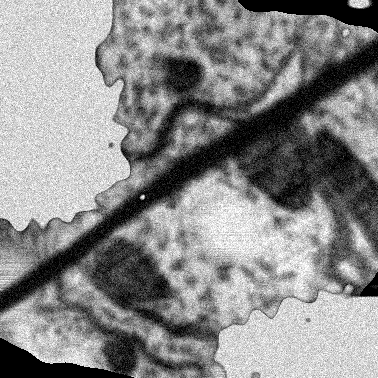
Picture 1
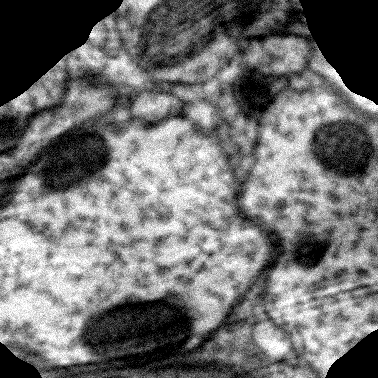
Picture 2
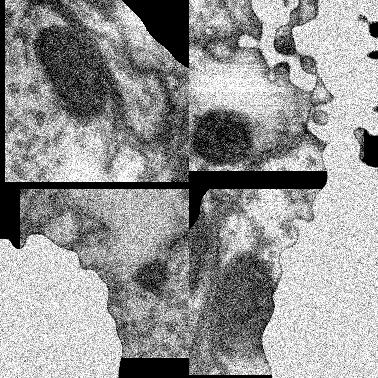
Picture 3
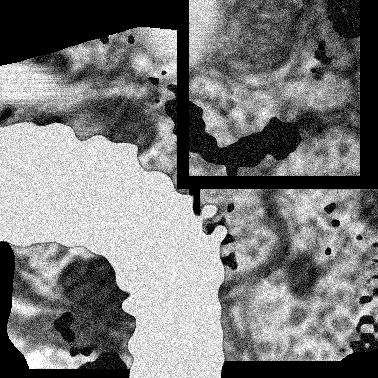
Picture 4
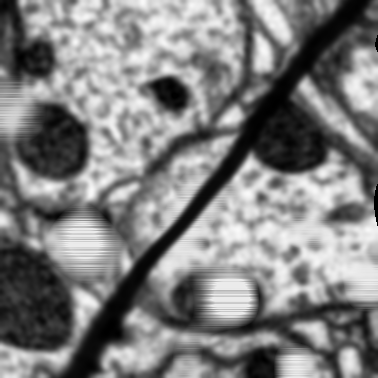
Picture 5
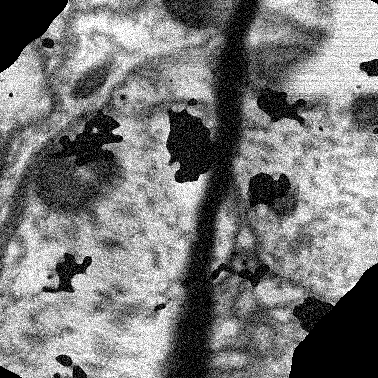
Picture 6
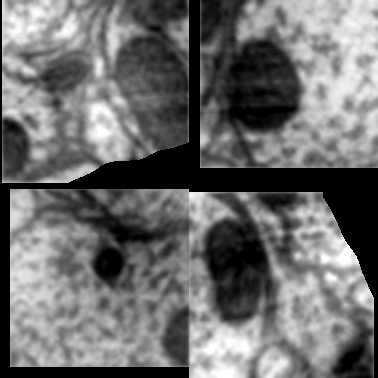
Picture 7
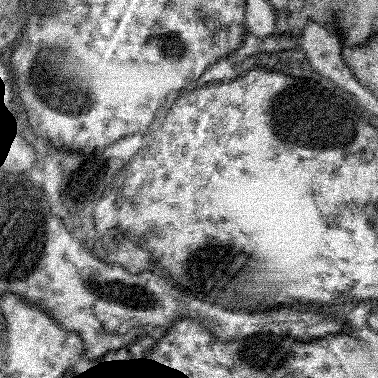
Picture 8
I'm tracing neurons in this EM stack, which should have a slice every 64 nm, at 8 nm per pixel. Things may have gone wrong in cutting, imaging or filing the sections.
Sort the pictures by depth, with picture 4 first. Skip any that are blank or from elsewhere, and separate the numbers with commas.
4, 1, 2, 3, 7, 6, 8, 5

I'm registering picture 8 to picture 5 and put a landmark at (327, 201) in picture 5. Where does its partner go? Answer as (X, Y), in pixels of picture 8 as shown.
(362, 193)

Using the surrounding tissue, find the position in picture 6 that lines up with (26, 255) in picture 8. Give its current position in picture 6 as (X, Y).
(183, 2)

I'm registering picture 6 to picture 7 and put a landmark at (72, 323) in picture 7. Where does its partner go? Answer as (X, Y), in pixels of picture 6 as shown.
(354, 201)

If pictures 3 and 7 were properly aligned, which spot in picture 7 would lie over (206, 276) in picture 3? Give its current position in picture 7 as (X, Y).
(217, 48)

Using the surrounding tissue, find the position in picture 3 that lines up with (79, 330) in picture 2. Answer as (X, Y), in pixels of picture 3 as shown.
(252, 251)

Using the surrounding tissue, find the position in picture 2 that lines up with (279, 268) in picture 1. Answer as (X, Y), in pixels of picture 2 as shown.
(30, 293)

